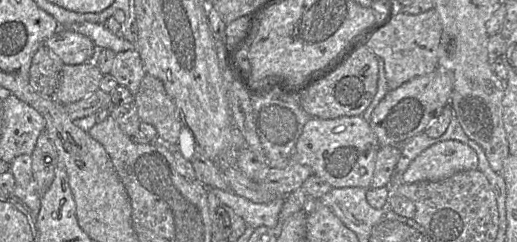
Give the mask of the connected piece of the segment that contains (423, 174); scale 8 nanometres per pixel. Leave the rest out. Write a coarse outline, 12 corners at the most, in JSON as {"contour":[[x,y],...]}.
{"contour":[[446,140],[419,154],[403,182],[438,182],[477,168],[470,146]]}

